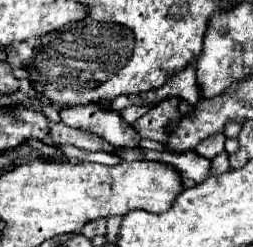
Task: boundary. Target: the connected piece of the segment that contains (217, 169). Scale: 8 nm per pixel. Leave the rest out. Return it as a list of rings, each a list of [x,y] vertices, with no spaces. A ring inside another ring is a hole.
[[[222,151],[218,157],[212,159],[212,173],[218,175],[218,173],[224,173],[228,169],[230,169],[230,165],[228,165],[228,153]]]

